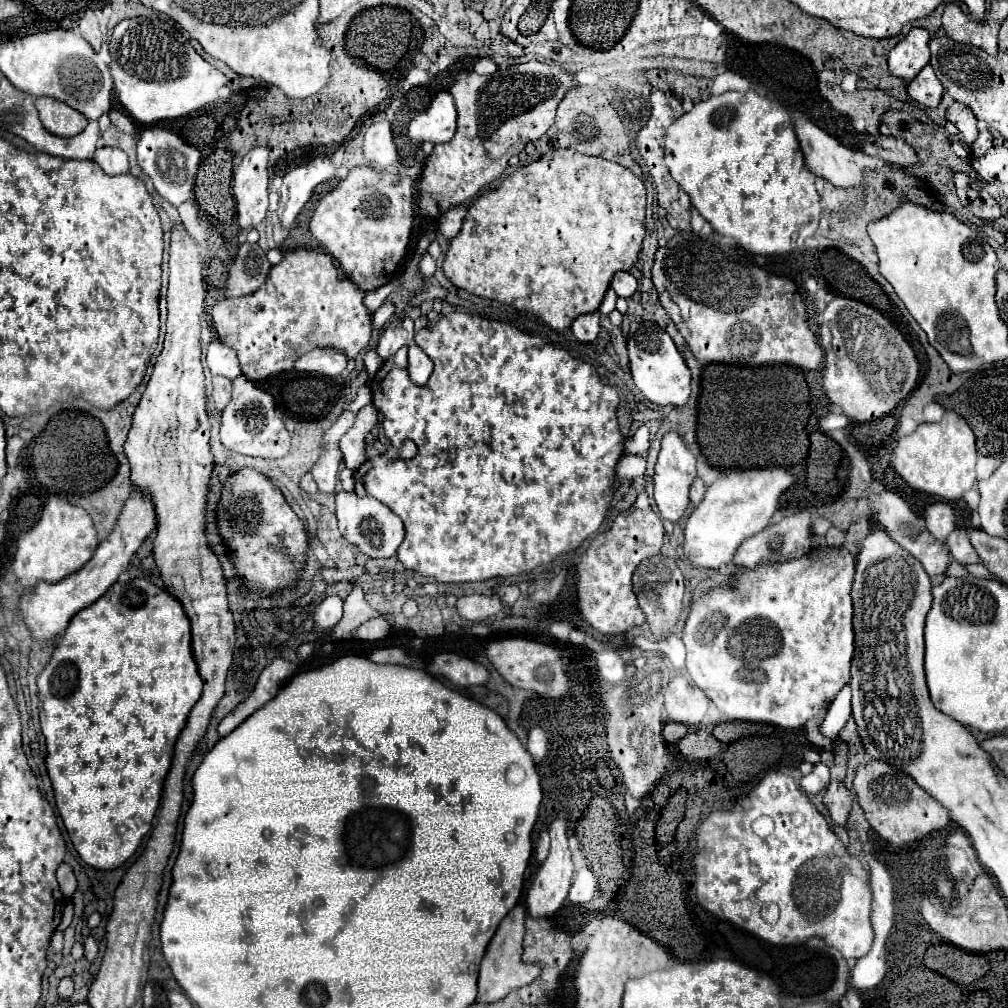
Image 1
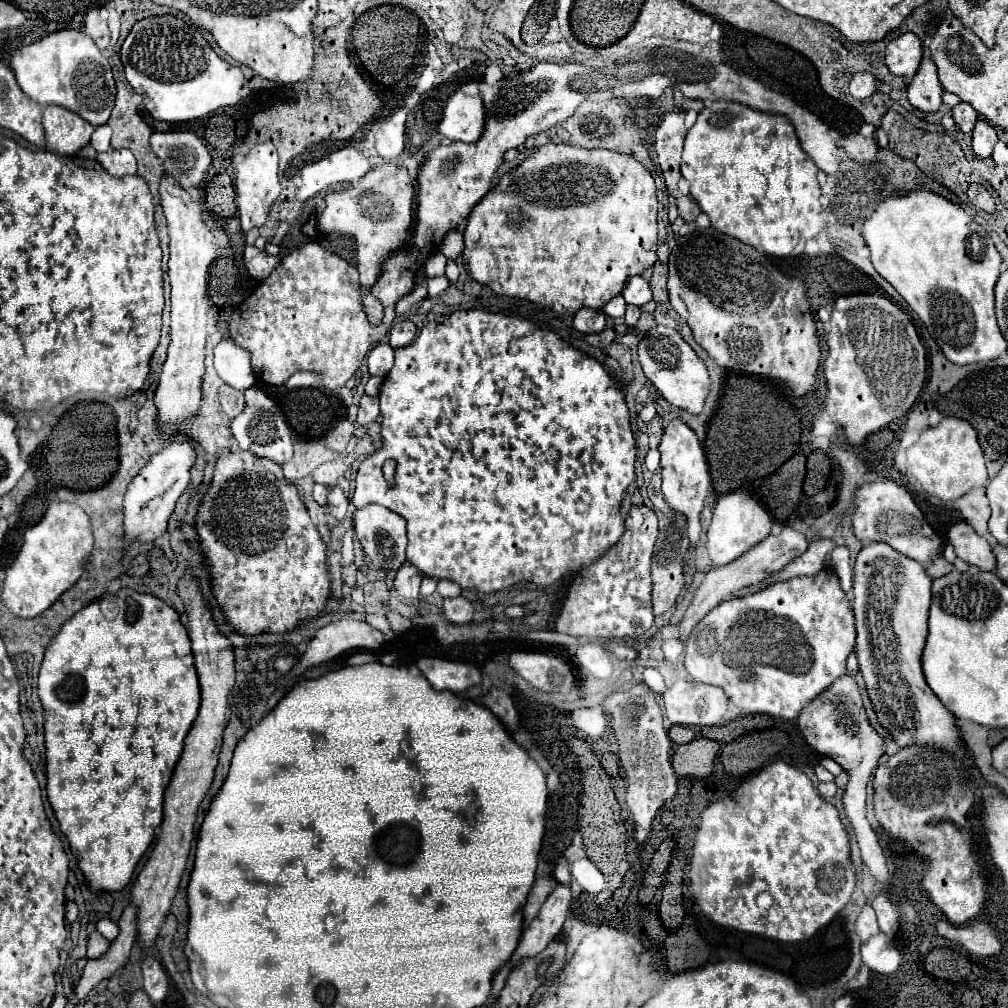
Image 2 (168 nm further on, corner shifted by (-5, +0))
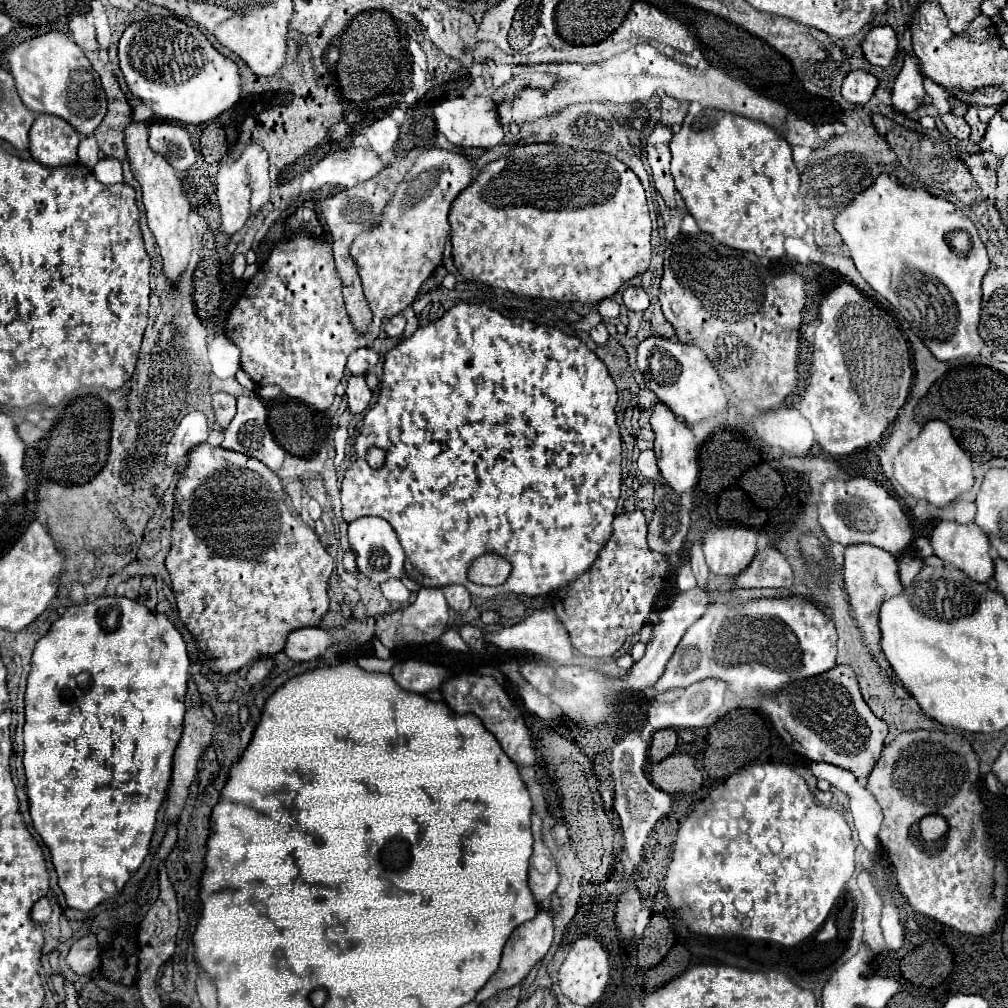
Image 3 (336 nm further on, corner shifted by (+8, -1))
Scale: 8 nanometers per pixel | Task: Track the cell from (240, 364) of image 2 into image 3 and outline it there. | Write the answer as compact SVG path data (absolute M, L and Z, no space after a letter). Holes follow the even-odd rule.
M216 336L208 344L208 354L212 362L212 372L218 378L232 378L240 370L240 348L232 344L226 336Z

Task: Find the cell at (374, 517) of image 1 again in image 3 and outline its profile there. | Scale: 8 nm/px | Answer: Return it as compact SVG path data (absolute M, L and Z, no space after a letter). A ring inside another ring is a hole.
M368 516L354 520L348 526L348 538L350 538L350 548L356 554L356 564L358 570L374 580L374 582L386 582L390 578L402 578L404 576L404 550L388 522L378 516Z

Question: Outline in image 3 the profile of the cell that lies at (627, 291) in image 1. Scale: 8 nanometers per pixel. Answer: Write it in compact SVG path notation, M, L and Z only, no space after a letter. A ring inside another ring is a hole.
M628 286L622 298L624 298L624 306L634 312L644 312L650 306L650 300L640 286Z

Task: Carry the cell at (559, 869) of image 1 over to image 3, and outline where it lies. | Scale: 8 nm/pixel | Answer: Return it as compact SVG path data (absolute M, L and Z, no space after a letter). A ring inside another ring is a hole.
M540 910L534 920L530 920L530 922L526 922L526 924L518 926L518 928L512 932L510 940L506 942L506 946L504 946L500 968L498 968L496 974L486 982L486 986L476 994L474 1000L482 1004L484 1000L488 1000L490 996L498 994L500 990L506 990L506 988L512 988L512 986L520 984L520 982L528 976L528 972L532 970L532 966L534 966L536 962L540 962L540 960L546 956L546 952L548 952L548 948L550 948L550 944L552 944L552 934L554 934L554 924L552 924L552 918L550 918L550 912L548 912L548 910Z

